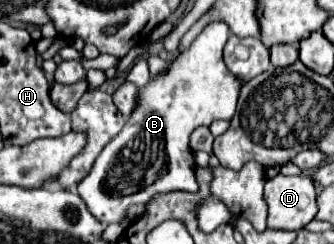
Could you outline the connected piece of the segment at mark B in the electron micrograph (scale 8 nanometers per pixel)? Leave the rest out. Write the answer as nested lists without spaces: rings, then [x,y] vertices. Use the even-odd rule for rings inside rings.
[[[224,22],[208,24],[186,50],[172,58],[162,74],[150,78],[150,82],[138,90],[136,108],[126,120],[122,132],[118,132],[118,136],[114,136],[114,140],[110,140],[110,144],[102,148],[90,174],[78,184],[78,194],[96,220],[100,220],[102,224],[122,222],[130,204],[146,204],[158,192],[198,190],[194,178],[196,162],[194,154],[190,154],[190,134],[200,126],[210,126],[214,120],[232,120],[242,88],[238,76],[234,76],[222,60],[222,51],[229,37],[230,31]]]

